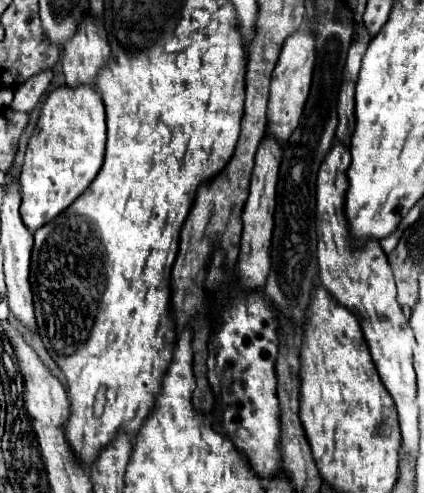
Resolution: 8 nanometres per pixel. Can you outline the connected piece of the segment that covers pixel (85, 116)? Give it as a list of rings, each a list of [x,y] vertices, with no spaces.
[[[56,88],[42,106],[20,172],[20,214],[30,232],[60,216],[90,186],[104,164],[104,150],[106,112],[100,94],[94,88]]]

